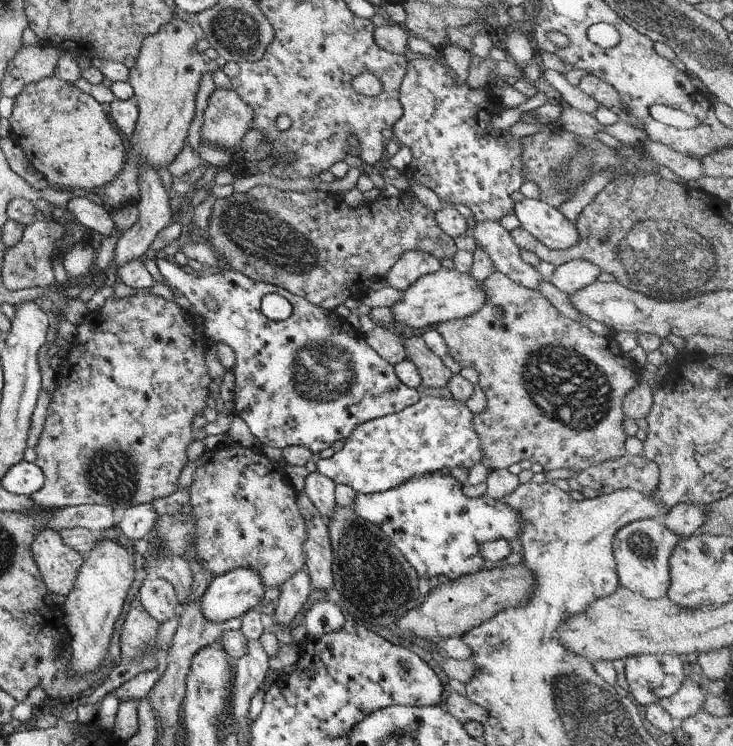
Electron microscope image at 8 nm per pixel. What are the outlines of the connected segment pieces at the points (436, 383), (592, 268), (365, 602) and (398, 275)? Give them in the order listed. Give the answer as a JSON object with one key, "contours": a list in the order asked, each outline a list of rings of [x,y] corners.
{"contours":[[[[420,336],[402,338],[405,358],[413,364],[423,387],[439,387],[447,385],[452,373],[443,366],[440,358],[432,354]]],[[[570,260],[556,266],[551,274],[550,283],[569,296],[595,282],[600,268],[586,260]]],[[[353,504],[344,508],[336,505],[325,522],[333,558],[331,588],[339,595],[338,601],[343,602],[345,610],[352,614],[355,621],[373,630],[388,628],[388,625],[395,624],[402,615],[405,615],[405,612],[418,606],[421,596],[417,590],[416,571],[408,564],[404,555],[397,550],[393,542],[375,524],[361,519],[354,512]]],[[[417,250],[405,252],[383,278],[386,287],[406,290],[417,278],[440,270],[440,262],[428,253]]]]}

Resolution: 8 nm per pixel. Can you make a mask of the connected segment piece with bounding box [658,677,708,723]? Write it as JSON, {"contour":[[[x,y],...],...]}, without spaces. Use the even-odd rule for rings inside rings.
{"contour":[[[685,677],[679,689],[669,697],[659,700],[658,704],[675,723],[679,723],[701,711],[707,698],[697,683]]]}

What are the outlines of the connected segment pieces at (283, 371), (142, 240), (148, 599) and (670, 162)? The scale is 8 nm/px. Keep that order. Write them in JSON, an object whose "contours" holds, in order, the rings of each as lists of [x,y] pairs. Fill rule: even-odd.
{"contours":[[[[153,257],[153,260],[165,282],[189,301],[193,309],[191,314],[197,315],[201,321],[204,338],[231,348],[235,355],[229,370],[235,379],[233,413],[249,427],[260,447],[281,450],[285,446],[300,445],[311,454],[320,453],[331,447],[335,440],[343,442],[356,425],[397,413],[419,399],[417,390],[405,387],[395,377],[394,366],[382,360],[365,343],[363,334],[333,311],[322,310],[283,288],[250,280],[226,267],[222,274],[196,278],[176,268],[168,257]],[[269,292],[279,294],[291,304],[292,312],[286,320],[269,321],[260,312],[261,298]],[[206,295],[217,302],[216,312],[203,307],[201,300]],[[311,342],[331,342],[349,356],[349,386],[343,394],[333,398],[333,404],[315,404],[313,400],[299,398],[293,392],[289,378],[285,378],[299,348]]],[[[141,164],[139,166],[139,178],[137,178],[137,188],[139,188],[139,199],[135,204],[138,209],[137,221],[127,230],[124,231],[113,251],[113,259],[111,267],[116,269],[131,260],[139,259],[139,257],[148,251],[150,244],[156,235],[173,223],[172,213],[169,209],[168,196],[166,194],[161,180],[157,172],[149,166],[149,164]]],[[[151,574],[141,582],[136,599],[147,615],[157,623],[173,617],[174,609],[179,601],[169,582]]],[[[647,141],[643,143],[642,149],[649,154],[651,160],[655,160],[658,165],[666,166],[681,180],[689,182],[689,180],[697,180],[703,176],[699,159],[681,154],[671,147],[664,147],[659,142]]]]}

